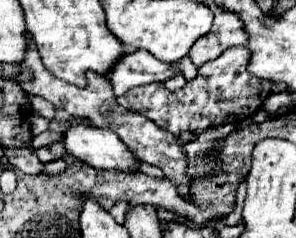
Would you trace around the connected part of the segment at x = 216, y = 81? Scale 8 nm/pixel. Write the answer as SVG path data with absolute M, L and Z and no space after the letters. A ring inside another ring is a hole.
M245 46L227 48L219 58L201 66L199 76L187 82L177 92L169 92L163 84L155 82L129 90L127 94L119 96L117 102L127 110L147 116L159 128L171 132L173 136L179 136L183 132L201 132L209 126L235 124L251 116L253 112L261 110L263 102L271 94L271 84L273 84L263 78L255 78L247 74L247 58L251 58L251 52Z

